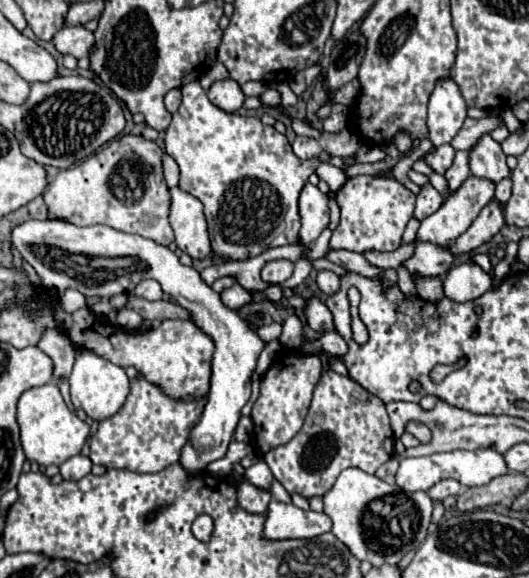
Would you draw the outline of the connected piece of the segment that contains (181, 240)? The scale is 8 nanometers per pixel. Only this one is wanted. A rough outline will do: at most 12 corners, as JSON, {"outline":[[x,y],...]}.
{"outline":[[170,188],[176,246],[206,260],[210,238],[202,202]]}

